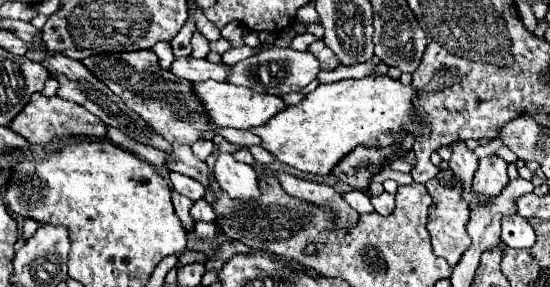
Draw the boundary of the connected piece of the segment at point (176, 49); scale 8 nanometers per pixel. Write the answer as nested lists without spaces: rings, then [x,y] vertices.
[[[189,19],[187,23],[185,23],[185,27],[177,33],[177,37],[171,41],[171,45],[173,45],[173,53],[175,53],[175,57],[189,57],[191,55],[191,31],[193,31],[193,27],[195,27],[195,21],[193,19]]]

